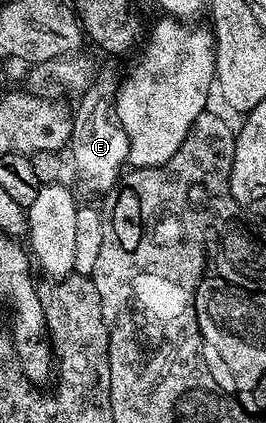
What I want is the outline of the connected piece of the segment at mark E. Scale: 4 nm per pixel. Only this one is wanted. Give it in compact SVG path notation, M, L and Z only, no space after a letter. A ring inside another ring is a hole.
M100 75L91 87L82 93L83 101L73 112L71 121L71 139L69 153L79 163L79 180L91 192L107 192L120 183L121 173L127 164L129 142L125 130L119 127L112 113L99 100L114 101L117 91L117 80L111 76Z

